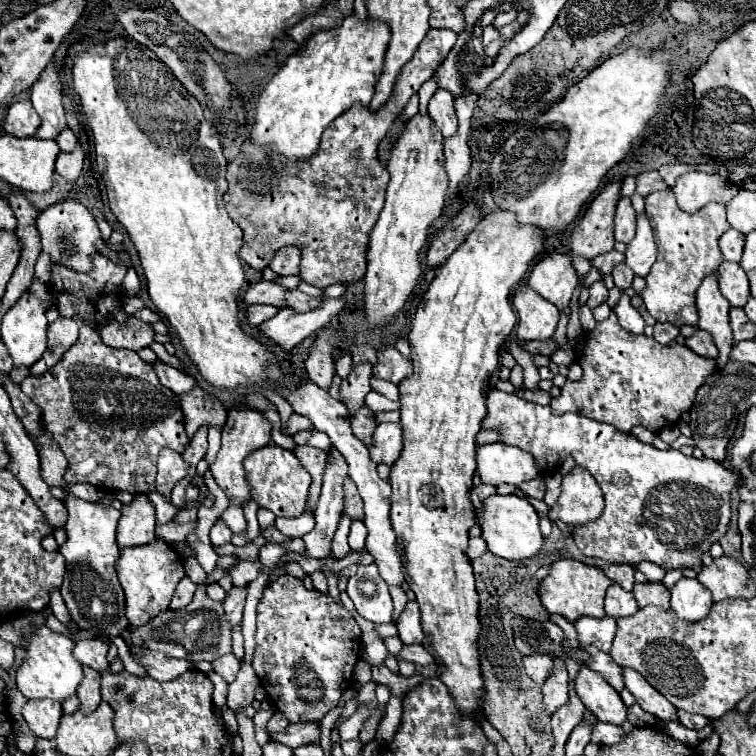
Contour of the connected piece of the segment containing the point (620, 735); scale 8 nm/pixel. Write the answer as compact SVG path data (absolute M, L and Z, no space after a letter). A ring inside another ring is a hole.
M598 723L592 733L592 743L596 745L614 745L626 737L626 731L618 725L610 723Z

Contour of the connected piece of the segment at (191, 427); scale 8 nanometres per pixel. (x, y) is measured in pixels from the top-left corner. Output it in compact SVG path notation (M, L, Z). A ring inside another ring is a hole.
M198 385L180 397L182 411L186 417L186 433L192 437L202 425L224 425L226 409L224 405Z

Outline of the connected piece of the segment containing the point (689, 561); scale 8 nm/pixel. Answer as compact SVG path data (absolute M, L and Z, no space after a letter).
M490 389L486 397L488 413L482 421L484 429L500 431L500 441L514 445L534 455L536 465L542 473L558 469L566 455L576 459L576 465L588 469L604 493L604 511L596 521L578 525L572 529L572 537L578 549L588 557L600 557L610 563L626 563L636 567L642 561L652 561L664 569L690 567L702 569L700 555L710 549L714 541L726 533L730 523L730 493L740 485L740 473L726 469L712 459L686 457L676 449L660 451L654 445L646 445L628 433L620 433L608 423L598 423L578 413L552 415L550 407L536 405L518 395L510 395L498 389Z

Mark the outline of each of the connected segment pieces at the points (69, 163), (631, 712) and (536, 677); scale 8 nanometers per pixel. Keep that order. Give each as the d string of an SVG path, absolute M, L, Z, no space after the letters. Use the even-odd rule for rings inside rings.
M76 145L76 149L70 151L70 153L60 153L58 159L56 159L58 175L62 175L70 183L78 179L80 171L82 171L82 165L84 165L84 153L82 153L80 145Z
M640 705L628 707L628 721L630 721L634 727L652 727L652 725L656 723L656 719L654 719L650 713L642 711Z
M530 655L524 657L524 667L526 673L532 681L536 681L538 685L546 683L546 677L550 677L550 669L552 669L552 657L550 655Z

